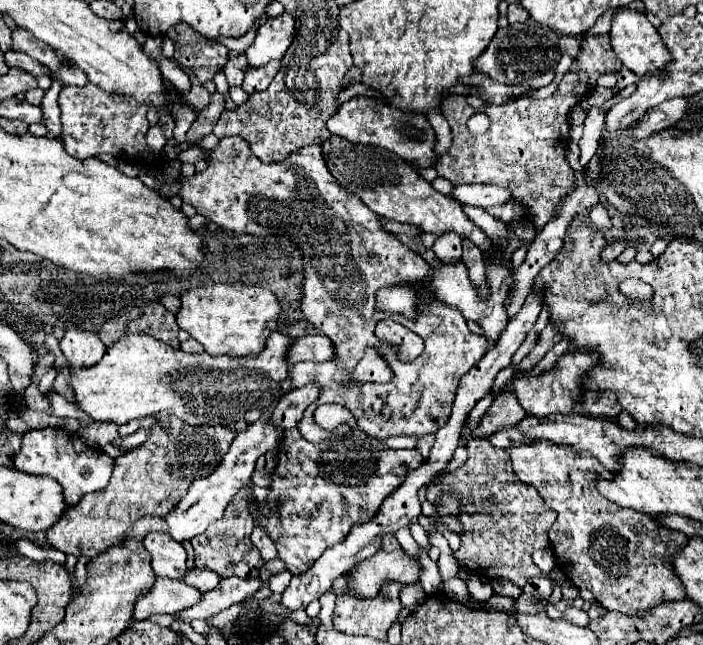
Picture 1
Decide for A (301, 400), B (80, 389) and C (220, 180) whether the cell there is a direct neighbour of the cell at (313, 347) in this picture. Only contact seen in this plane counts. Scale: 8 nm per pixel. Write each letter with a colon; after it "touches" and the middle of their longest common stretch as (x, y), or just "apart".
A: apart
B: touches (288, 351)
C: touches (320, 361)

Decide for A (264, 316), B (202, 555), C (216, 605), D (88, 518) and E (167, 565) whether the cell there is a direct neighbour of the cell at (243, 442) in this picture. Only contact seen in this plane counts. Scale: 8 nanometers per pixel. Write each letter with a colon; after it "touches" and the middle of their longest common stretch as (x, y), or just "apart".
A: apart
B: touches (230, 500)
C: apart
D: touches (203, 476)
E: touches (173, 538)

